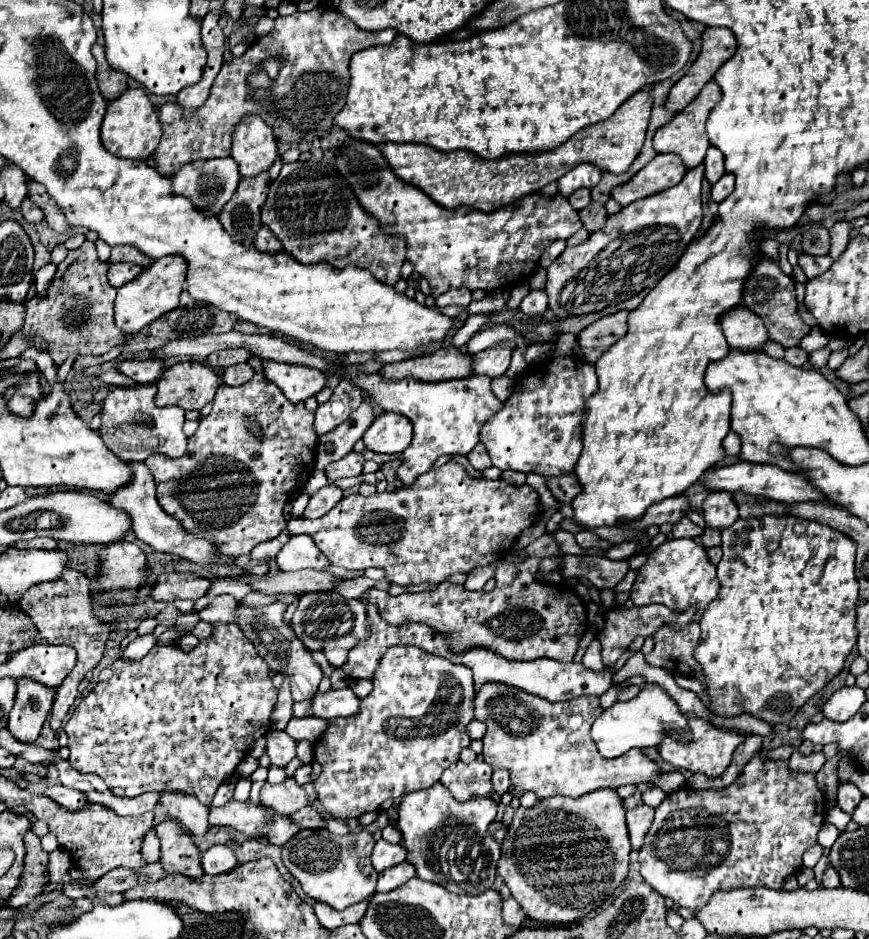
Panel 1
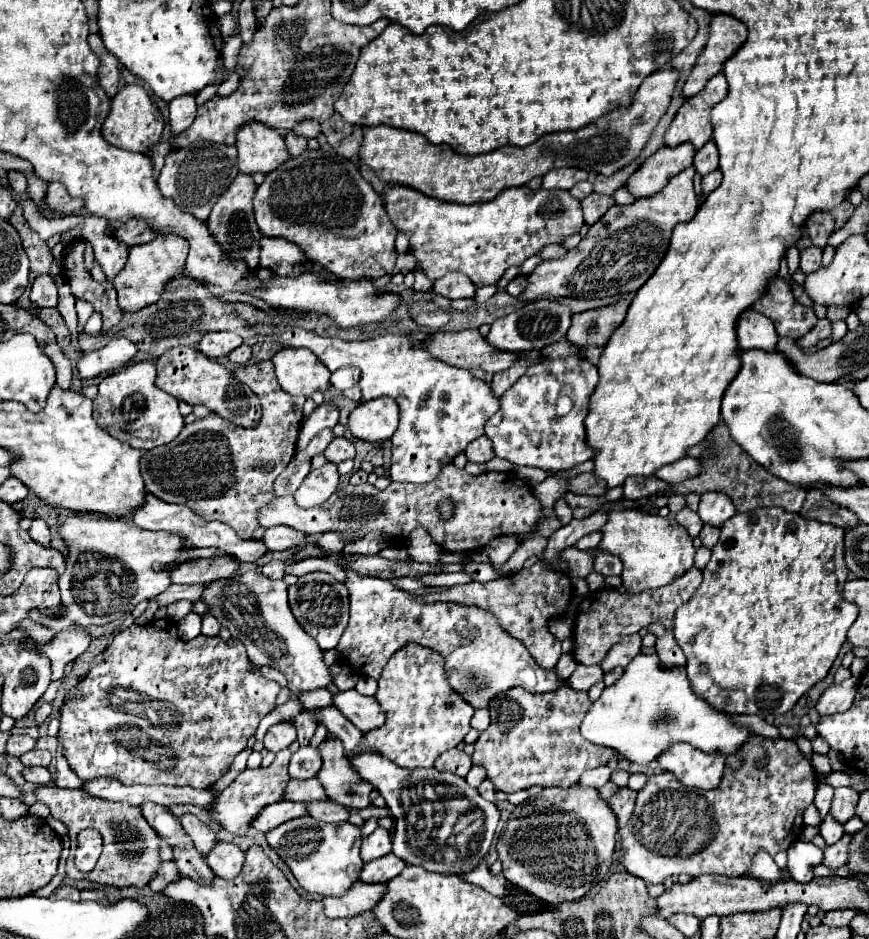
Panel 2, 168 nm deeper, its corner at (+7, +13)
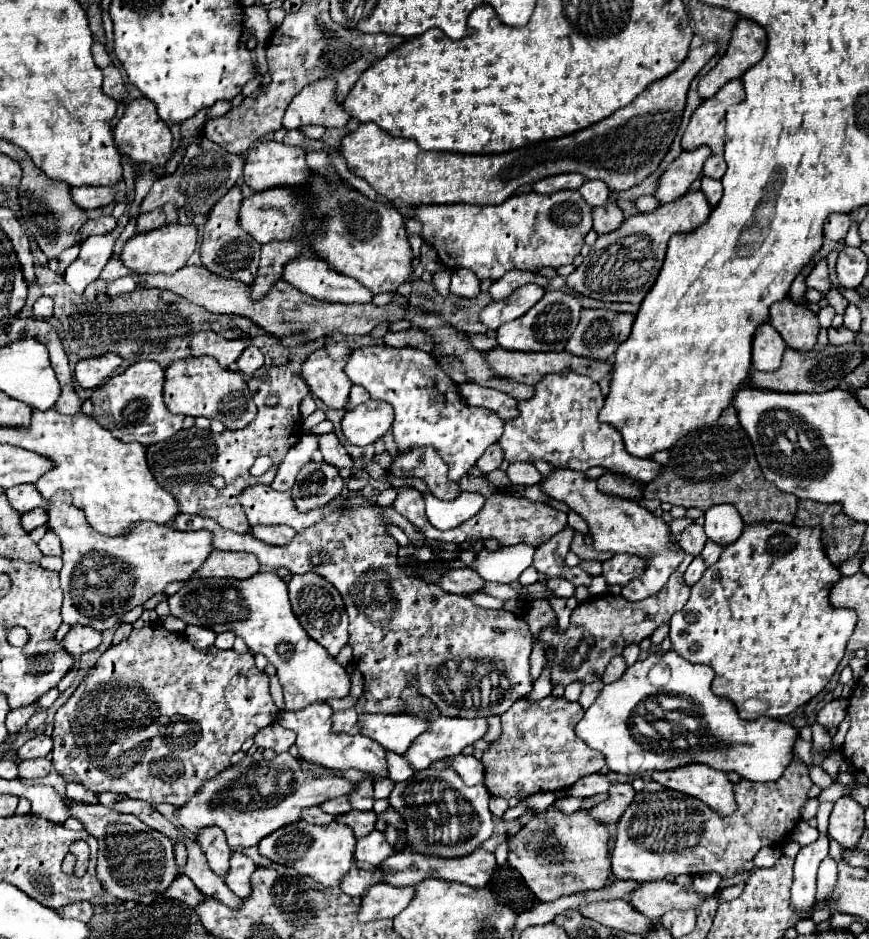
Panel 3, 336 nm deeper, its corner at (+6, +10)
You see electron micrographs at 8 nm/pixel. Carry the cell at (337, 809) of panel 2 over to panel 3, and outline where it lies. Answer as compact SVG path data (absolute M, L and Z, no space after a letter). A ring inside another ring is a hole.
M349 811L349 813L343 813L343 815L337 815L335 817L337 823L345 823L353 829L355 837L361 839L365 837L367 833L371 833L375 829L375 813L373 811Z

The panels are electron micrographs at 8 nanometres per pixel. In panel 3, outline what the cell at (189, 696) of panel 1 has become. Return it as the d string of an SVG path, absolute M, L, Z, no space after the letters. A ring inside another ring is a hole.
M149 625L143 629L133 629L127 639L123 639L117 645L111 645L99 661L87 671L85 679L77 687L77 691L67 699L67 703L55 713L55 731L53 731L53 751L51 751L51 761L55 769L63 775L65 781L75 781L81 783L85 789L93 793L103 793L103 791L113 791L127 795L131 799L141 799L151 805L155 803L171 803L175 807L185 805L191 797L197 795L197 791L213 777L217 777L221 771L231 767L231 755L241 751L243 743L251 739L259 729L267 727L279 717L279 709L275 707L271 695L269 695L269 677L255 667L253 653L237 653L233 649L221 651L217 647L207 647L207 649L195 649L185 641L181 633L167 631L163 625Z

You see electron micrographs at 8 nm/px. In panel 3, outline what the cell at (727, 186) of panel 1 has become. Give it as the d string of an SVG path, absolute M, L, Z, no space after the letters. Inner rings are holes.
M701 177L701 191L705 193L709 205L717 205L721 195L723 195L723 187L719 179L711 179L711 177Z

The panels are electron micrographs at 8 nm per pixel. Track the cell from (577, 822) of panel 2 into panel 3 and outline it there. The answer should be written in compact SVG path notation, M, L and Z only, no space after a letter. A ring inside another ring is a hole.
M555 805L533 813L523 829L509 837L509 865L521 873L539 901L551 903L563 895L605 887L611 875L609 831L587 809L563 813Z

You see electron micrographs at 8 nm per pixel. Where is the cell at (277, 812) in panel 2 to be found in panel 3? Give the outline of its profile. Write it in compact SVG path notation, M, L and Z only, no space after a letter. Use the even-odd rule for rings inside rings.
M309 807L309 809L303 809L303 811L301 811L301 819L307 821L307 823L313 823L313 825L327 825L327 823L331 823L335 817L323 813L319 807Z

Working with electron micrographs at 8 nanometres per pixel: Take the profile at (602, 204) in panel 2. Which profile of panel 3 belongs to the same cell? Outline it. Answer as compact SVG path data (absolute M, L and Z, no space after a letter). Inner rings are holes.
M607 201L601 207L593 207L593 231L599 235L615 231L623 219L625 217L623 217L621 209L613 201Z

